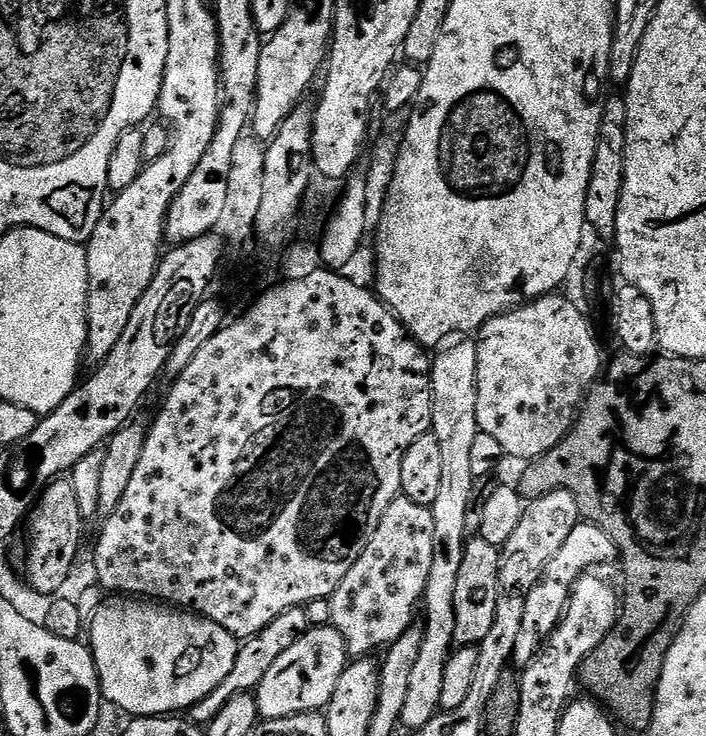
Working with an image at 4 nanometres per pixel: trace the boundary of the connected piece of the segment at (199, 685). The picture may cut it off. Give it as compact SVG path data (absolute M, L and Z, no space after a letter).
M123 594L104 599L108 600L102 601L97 606L96 613L90 616L86 636L89 636L87 639L96 663L103 699L128 712L129 717L167 717L169 714L183 713L210 695L220 685L222 678L226 678L226 674L230 674L230 670L234 668L238 647L236 637L206 617L175 606L165 606L160 602L149 602L144 598Z

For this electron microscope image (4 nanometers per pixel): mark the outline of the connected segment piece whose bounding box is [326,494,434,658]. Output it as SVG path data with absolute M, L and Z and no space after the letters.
M402 494L396 497L390 506L386 506L386 514L378 522L378 530L370 538L370 542L362 550L362 554L350 566L350 574L342 578L338 590L327 601L326 607L332 615L331 627L342 634L344 644L348 647L349 657L368 658L381 650L387 649L413 625L412 611L417 611L423 601L426 590L426 578L430 578L430 561L434 554L434 518L432 509L418 506L418 502L410 502Z

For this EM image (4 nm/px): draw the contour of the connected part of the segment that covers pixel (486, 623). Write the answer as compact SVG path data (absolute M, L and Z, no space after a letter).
M472 538L465 543L462 567L458 569L458 582L454 585L454 636L453 645L470 648L478 646L490 631L498 606L498 566L500 549L490 542Z

